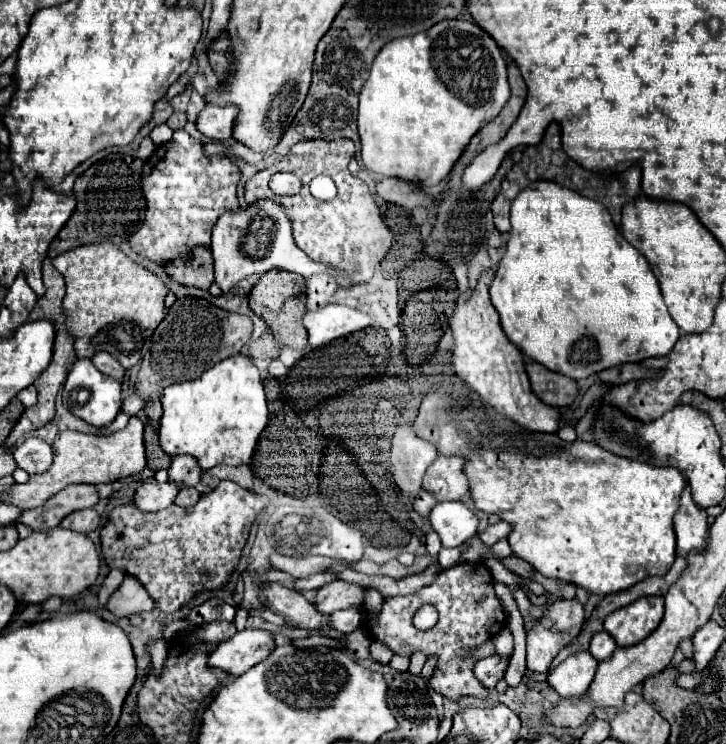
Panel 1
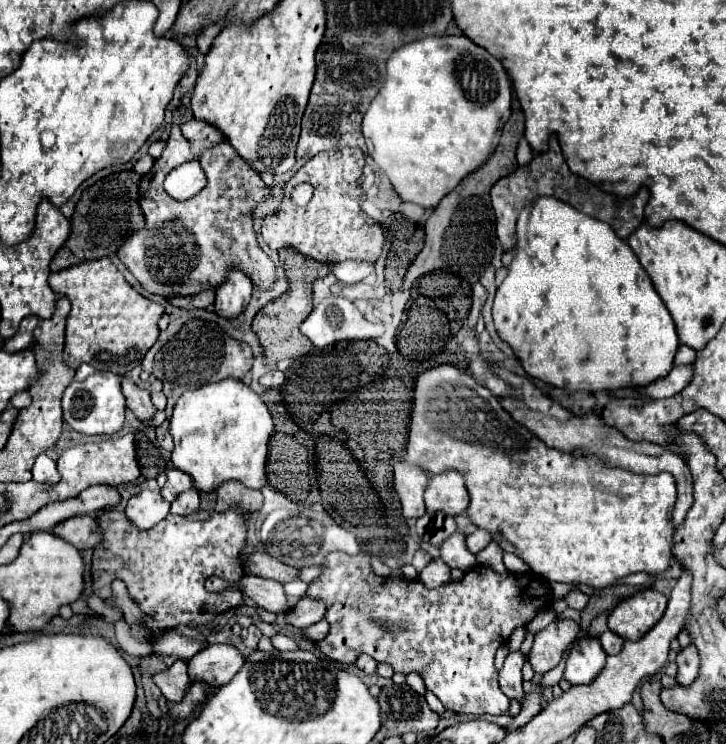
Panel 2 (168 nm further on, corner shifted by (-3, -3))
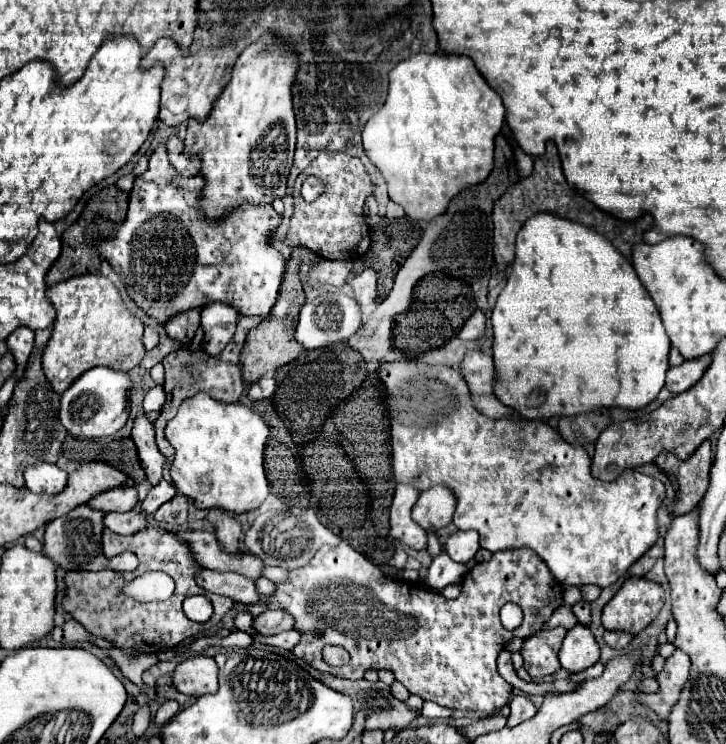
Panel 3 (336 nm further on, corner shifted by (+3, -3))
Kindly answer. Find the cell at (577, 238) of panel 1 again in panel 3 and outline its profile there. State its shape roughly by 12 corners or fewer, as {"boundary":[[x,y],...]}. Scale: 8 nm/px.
{"boundary":[[555,213],[493,307],[495,395],[641,409],[671,343],[633,265]]}

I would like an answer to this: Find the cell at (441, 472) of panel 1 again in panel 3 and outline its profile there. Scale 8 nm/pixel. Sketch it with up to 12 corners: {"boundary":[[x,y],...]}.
{"boundary":[[447,485],[423,491],[413,519],[425,531],[451,523],[455,493]]}

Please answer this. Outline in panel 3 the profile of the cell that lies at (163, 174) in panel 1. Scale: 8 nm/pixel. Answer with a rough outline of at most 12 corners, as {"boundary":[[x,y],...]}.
{"boundary":[[165,141],[99,253],[161,323],[227,301],[265,317],[281,215],[201,211]]}

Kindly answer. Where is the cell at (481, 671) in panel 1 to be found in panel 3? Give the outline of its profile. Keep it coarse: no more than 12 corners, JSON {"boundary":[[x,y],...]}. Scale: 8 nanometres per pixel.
{"boundary":[[523,695],[509,701],[511,715],[507,727],[519,725],[537,713],[535,705]]}

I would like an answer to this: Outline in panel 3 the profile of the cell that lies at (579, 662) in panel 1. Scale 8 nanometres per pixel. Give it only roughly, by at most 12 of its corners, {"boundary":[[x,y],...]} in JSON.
{"boundary":[[589,627],[569,629],[559,651],[567,673],[599,661],[599,645]]}

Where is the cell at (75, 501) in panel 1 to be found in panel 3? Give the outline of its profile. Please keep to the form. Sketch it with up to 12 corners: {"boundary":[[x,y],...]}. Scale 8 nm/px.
{"boundary":[[113,487],[87,501],[99,511],[129,511],[135,487]]}

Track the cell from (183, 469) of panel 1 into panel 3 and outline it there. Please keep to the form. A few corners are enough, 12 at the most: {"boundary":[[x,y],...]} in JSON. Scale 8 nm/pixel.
{"boundary":[[161,479],[149,491],[141,509],[155,513],[175,493],[175,485]]}

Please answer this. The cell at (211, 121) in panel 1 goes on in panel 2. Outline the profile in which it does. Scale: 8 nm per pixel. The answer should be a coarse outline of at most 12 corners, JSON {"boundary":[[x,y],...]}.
{"boundary":[[197,119],[181,123],[181,133],[197,157],[225,141],[215,127]]}

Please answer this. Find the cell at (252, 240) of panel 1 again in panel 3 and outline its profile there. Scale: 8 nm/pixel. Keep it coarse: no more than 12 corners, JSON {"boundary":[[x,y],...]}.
{"boundary":[[229,303],[201,309],[205,351],[219,355],[239,313]]}

